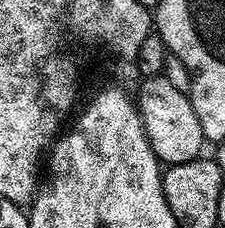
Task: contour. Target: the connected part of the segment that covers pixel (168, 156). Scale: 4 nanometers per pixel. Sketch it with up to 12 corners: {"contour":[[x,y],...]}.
{"contour":[[163,74],[138,95],[146,138],[167,166],[206,147],[189,93]]}

